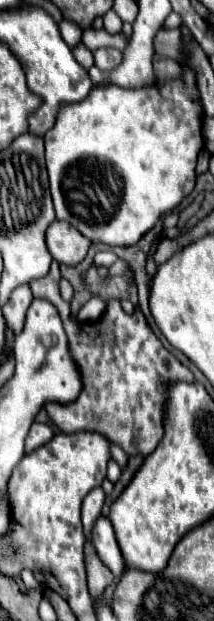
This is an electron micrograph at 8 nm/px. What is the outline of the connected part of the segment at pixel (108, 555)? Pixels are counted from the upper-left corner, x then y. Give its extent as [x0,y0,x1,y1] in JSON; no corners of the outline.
[92,518,126,576]

